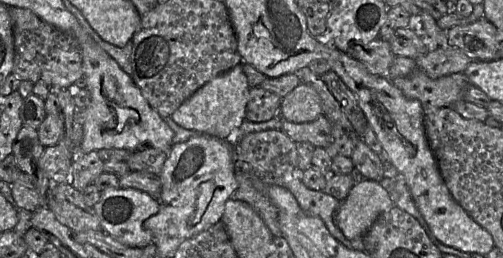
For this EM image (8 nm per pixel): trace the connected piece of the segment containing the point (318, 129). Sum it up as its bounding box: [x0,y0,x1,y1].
[281,116,332,148]

